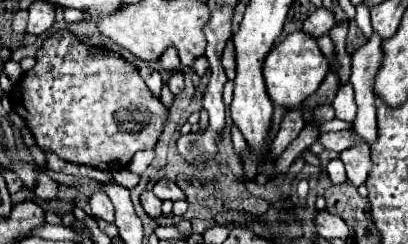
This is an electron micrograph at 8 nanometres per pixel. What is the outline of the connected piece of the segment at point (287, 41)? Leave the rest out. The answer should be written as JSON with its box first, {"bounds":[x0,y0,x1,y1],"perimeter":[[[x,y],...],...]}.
{"bounds":[264,32,328,108],"perimeter":[[[292,32],[280,44],[276,44],[264,60],[264,82],[270,100],[282,108],[294,108],[314,94],[328,72],[328,62],[322,56],[316,38],[306,32]]]}

